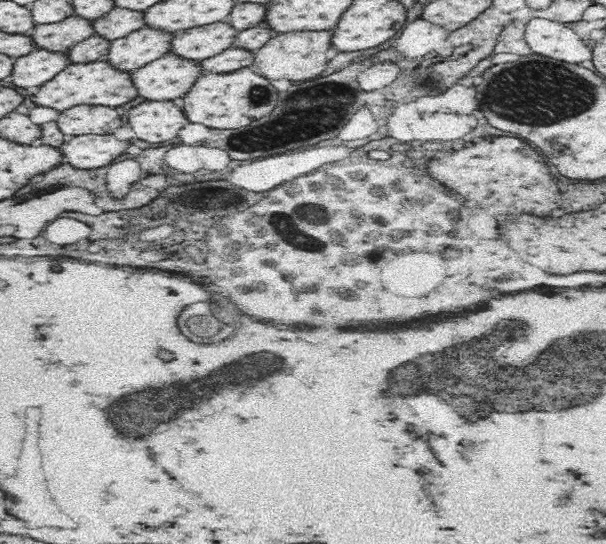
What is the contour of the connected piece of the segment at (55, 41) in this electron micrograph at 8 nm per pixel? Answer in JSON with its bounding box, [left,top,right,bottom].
[30,16,94,52]

